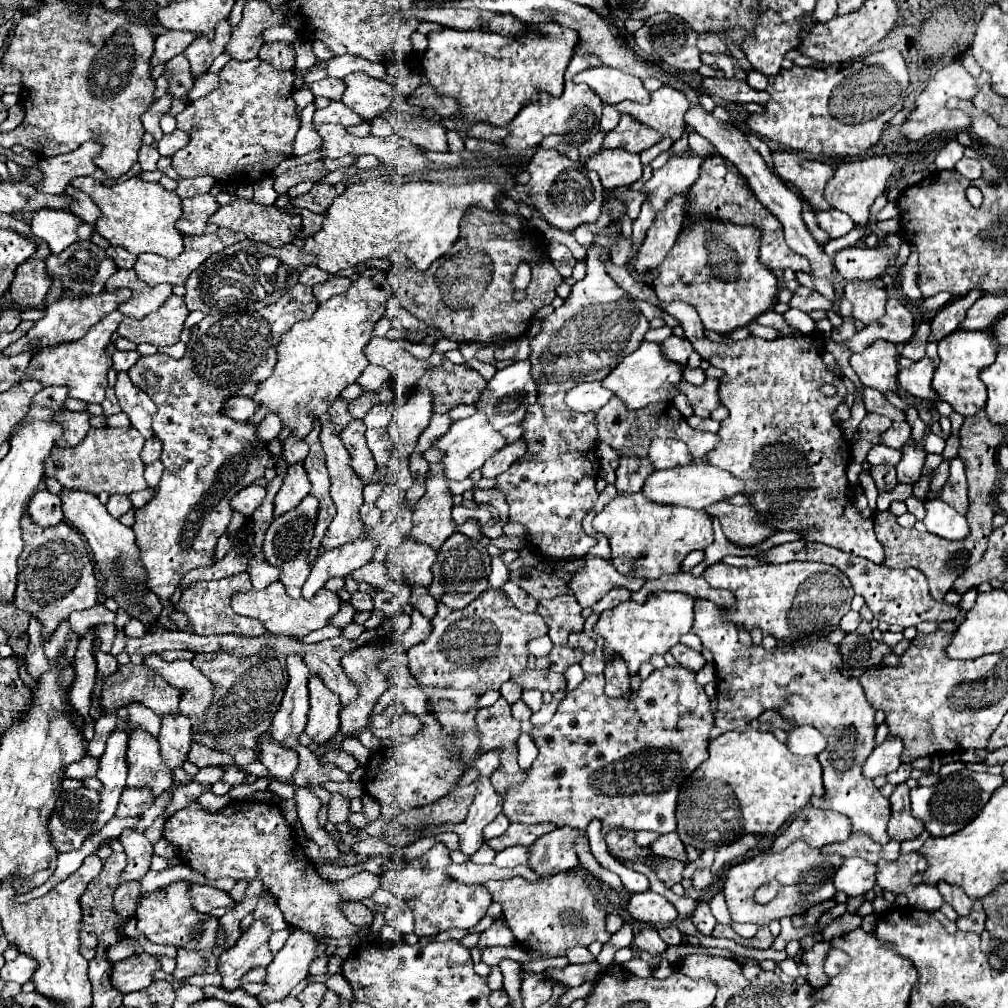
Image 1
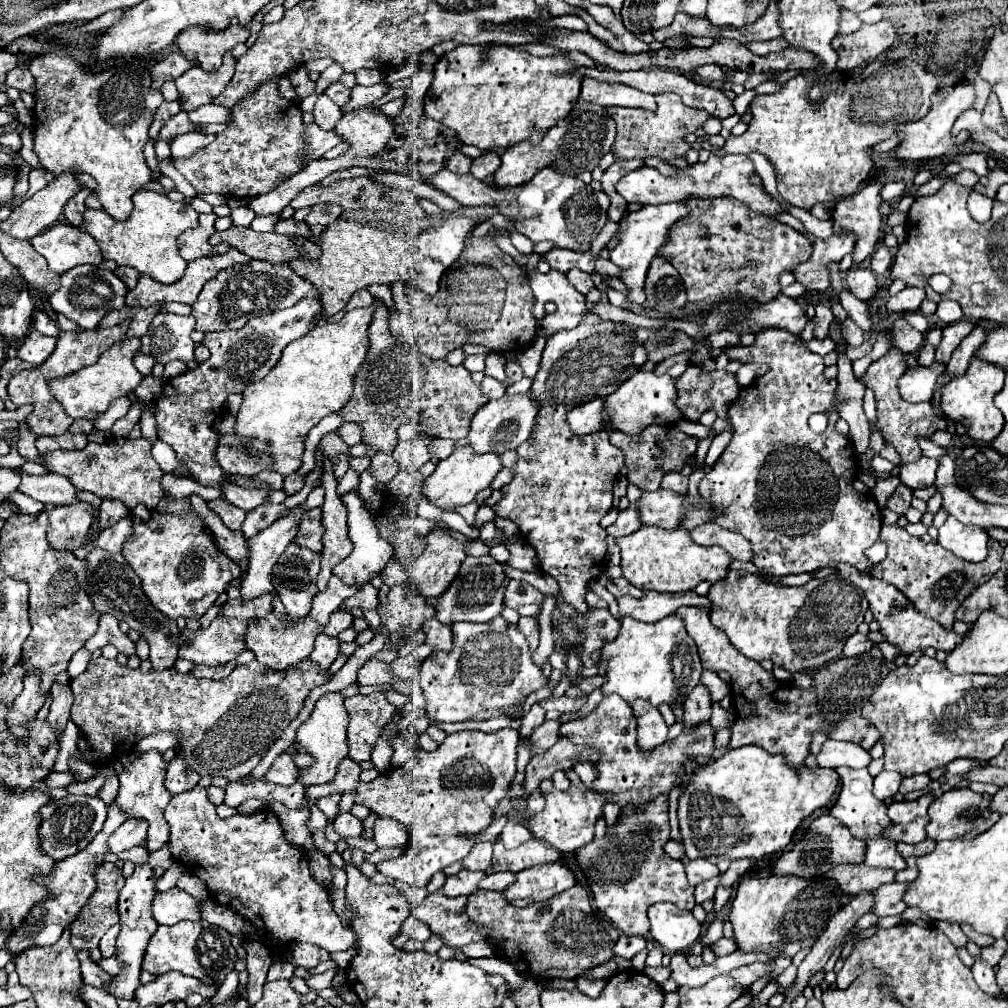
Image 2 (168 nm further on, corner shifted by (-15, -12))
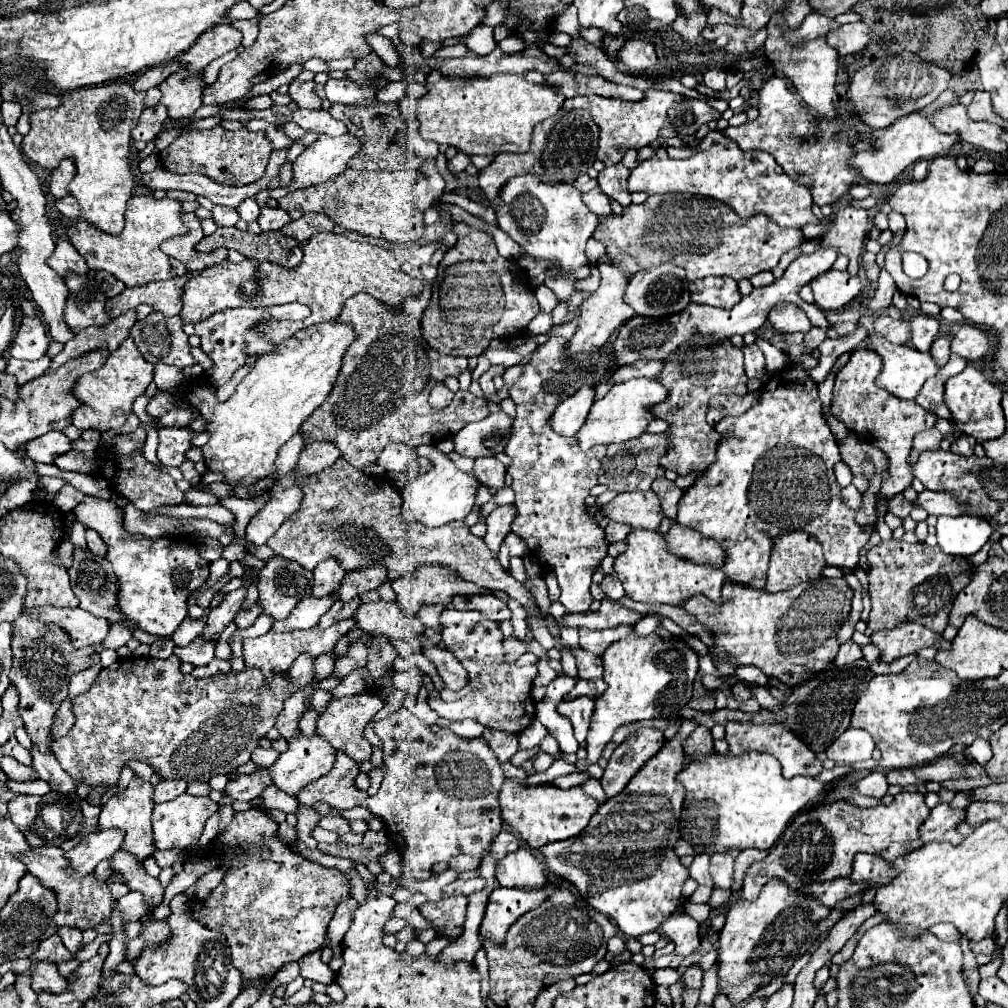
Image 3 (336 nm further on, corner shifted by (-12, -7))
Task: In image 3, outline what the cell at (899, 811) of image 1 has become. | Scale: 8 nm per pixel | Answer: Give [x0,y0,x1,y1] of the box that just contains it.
[882,844,908,862]

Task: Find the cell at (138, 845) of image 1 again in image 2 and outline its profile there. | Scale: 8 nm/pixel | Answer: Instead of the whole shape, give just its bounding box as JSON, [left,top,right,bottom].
[103,865,157,999]

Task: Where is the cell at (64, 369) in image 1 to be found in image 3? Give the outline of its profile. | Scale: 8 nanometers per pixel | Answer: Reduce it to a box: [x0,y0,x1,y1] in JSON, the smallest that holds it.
[72,336,154,432]

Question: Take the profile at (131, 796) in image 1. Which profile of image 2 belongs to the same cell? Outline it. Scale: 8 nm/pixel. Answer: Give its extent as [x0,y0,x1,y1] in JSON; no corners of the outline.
[107,819,147,853]

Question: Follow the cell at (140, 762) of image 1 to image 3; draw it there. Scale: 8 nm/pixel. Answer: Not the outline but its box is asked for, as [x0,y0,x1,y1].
[98,774,156,860]

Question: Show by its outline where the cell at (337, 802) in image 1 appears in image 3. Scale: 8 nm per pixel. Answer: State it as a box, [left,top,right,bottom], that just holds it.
[318,816,350,834]

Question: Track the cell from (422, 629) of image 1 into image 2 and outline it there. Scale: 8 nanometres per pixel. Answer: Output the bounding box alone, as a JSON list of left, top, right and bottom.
[390,655,421,680]

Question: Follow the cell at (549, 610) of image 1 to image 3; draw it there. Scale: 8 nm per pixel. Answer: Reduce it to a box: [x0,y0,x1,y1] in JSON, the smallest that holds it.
[580,626,622,656]

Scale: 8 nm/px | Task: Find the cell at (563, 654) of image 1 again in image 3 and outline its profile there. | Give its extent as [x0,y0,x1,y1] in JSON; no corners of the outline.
[566,680,606,698]

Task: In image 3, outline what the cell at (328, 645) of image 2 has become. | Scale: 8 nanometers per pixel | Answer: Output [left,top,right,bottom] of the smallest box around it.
[288,652,316,688]

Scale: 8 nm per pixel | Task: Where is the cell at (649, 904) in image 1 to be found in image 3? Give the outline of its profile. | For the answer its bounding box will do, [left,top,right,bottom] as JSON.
[660,912,700,956]

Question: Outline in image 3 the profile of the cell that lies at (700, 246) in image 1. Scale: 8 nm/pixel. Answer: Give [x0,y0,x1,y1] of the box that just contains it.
[768,302,812,332]

